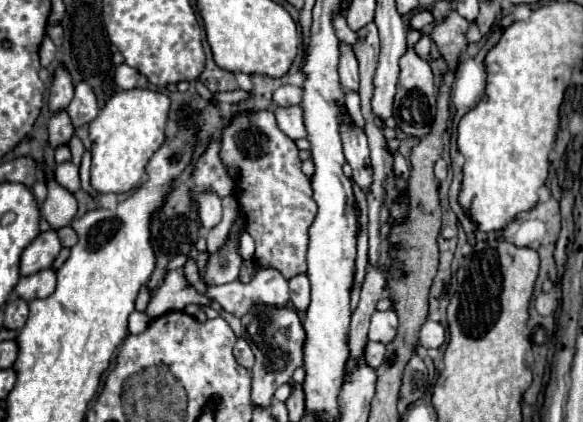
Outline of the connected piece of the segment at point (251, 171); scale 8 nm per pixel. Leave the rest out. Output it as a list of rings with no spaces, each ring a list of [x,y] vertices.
[[[271,111],[235,115],[229,127],[223,129],[221,161],[239,167],[235,195],[249,221],[249,235],[255,241],[255,257],[259,267],[271,265],[291,279],[307,271],[307,245],[311,221],[315,219],[317,205],[313,201],[311,183],[301,171],[299,149],[275,123]]]

